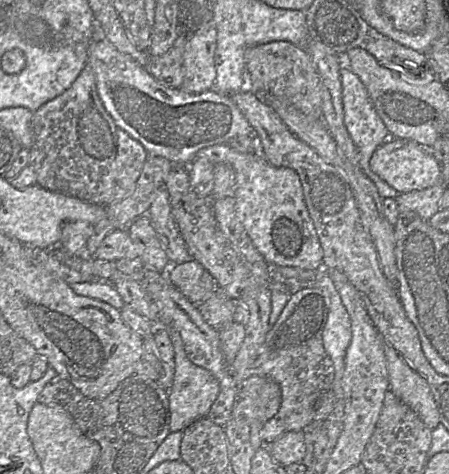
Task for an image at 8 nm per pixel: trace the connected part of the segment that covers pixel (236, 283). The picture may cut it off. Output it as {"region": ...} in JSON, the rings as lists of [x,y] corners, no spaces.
{"region":[[[182,167],[172,168],[165,180],[171,215],[193,260],[199,262],[216,280],[220,291],[238,301],[253,276],[251,265],[221,232],[210,197],[198,196],[190,187],[188,173]]]}

